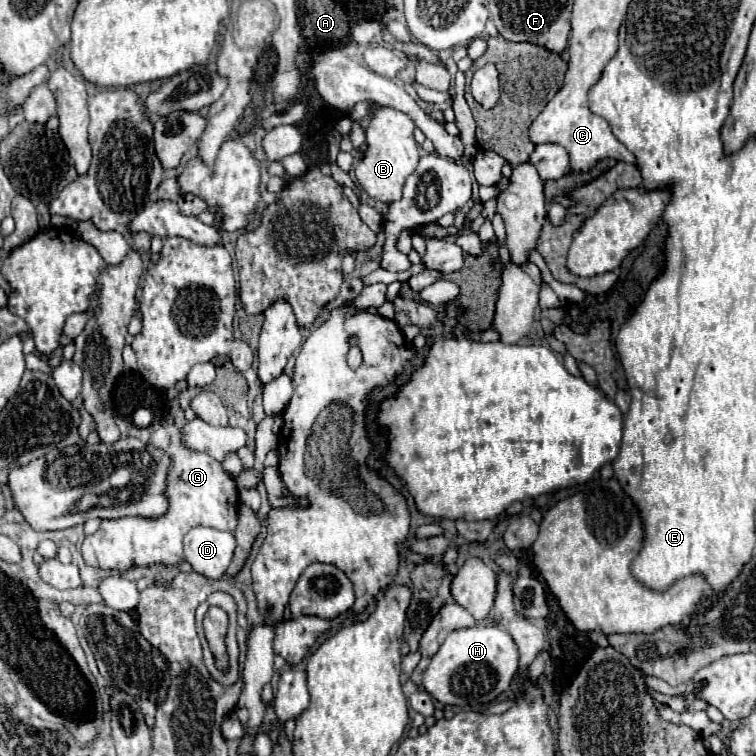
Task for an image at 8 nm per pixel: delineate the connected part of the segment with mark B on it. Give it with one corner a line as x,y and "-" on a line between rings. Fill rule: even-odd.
377,108
377,112
373,112
371,122
365,130
365,154
363,158
357,160
355,164
355,176
361,184
361,188
379,202
391,204
397,202
401,198
401,190
403,184
407,180
407,176
411,176
417,168
419,162
419,150
417,150
417,142
413,138
413,120
409,120
409,116
405,116
403,112
397,112
393,108

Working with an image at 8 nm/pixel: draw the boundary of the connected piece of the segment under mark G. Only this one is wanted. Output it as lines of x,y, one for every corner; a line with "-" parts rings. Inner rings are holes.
161,426
149,442
173,456
173,468
169,472
169,512
161,520
137,520
131,516
125,520
103,520
99,530
83,540
81,554
87,566
119,572
135,566
177,566
183,560
183,534
191,528
209,526
229,532
235,530
239,492
235,480
223,466
209,454
187,448
177,426

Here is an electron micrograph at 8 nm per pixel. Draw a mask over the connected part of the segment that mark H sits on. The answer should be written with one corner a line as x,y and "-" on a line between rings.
473,626
451,632
423,674
423,688
441,704
487,706
503,694
519,670
519,650
509,632
497,626

